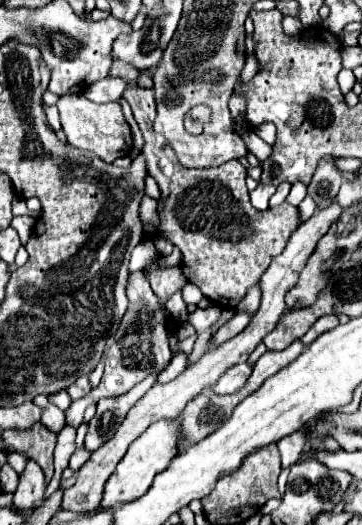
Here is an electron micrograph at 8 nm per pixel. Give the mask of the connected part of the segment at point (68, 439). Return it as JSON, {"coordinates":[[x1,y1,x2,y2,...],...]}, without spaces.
{"coordinates":[[65,425,57,436,57,444,54,450,53,462,54,462,54,474,47,485,47,490,45,491,44,500,49,498,56,490,60,488,60,480,63,471,69,464,71,455,75,451,75,438,76,430]]}

